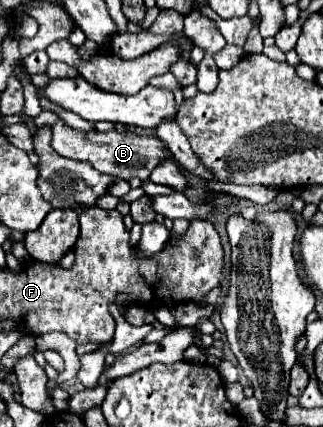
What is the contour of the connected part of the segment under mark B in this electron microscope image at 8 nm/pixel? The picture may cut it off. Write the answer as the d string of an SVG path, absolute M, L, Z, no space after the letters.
M62 119L50 125L52 129L52 147L58 155L76 159L76 161L86 161L90 163L98 173L114 175L118 179L130 181L132 177L138 177L140 181L146 181L154 167L162 161L172 157L166 149L166 143L158 135L138 135L134 131L74 131L68 127Z

